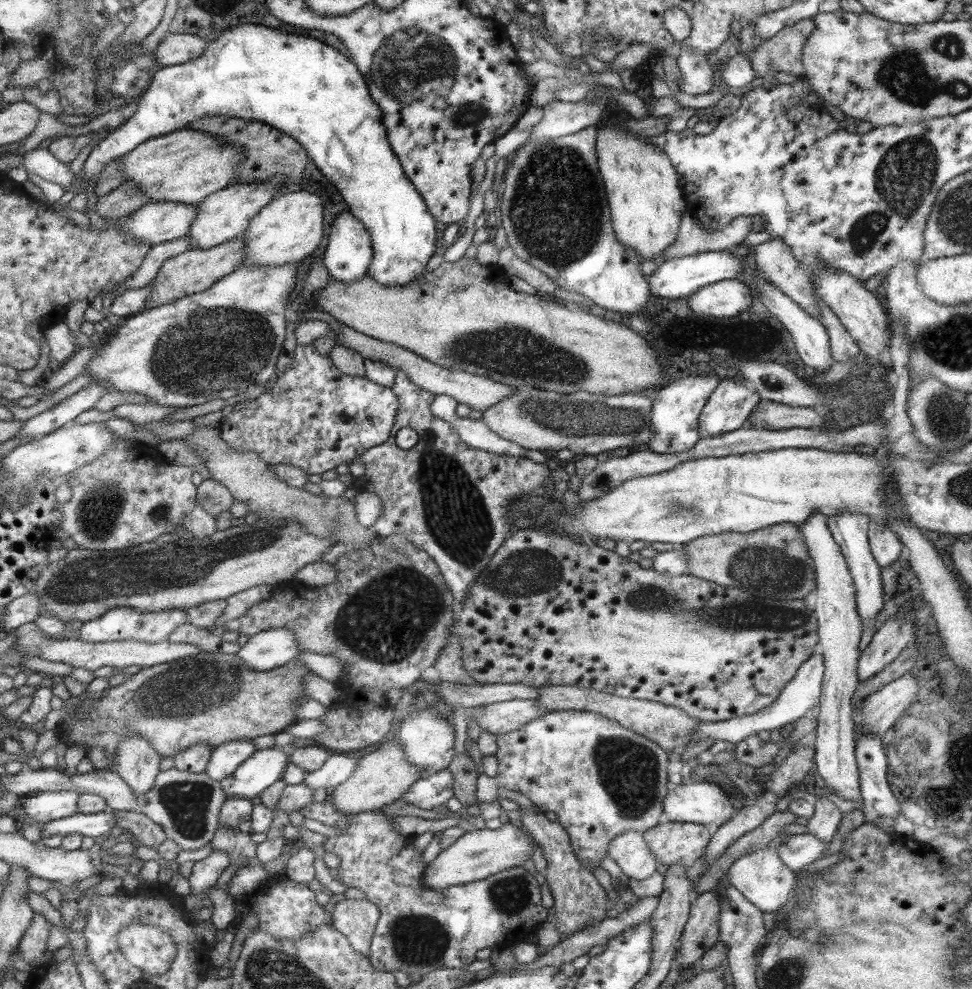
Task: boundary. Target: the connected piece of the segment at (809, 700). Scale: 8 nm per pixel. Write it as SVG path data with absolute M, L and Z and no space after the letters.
M816 650L799 666L795 676L791 677L791 680L785 684L771 704L767 704L765 708L761 708L757 712L747 716L736 716L717 722L697 721L697 725L695 725L693 733L691 733L691 739L705 740L705 738L711 738L715 742L717 740L725 740L725 742L735 744L743 740L747 735L765 735L770 730L780 730L785 724L795 723L807 710L811 710L813 706L818 706L823 673L824 664L822 654Z

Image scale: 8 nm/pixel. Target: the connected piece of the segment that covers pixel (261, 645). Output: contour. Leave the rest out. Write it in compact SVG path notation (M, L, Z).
M277 628L252 634L235 655L249 670L265 672L291 661L298 651L293 632Z

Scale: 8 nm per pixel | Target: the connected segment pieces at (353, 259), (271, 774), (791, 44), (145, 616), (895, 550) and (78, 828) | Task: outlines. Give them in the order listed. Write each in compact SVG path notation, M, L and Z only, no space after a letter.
M349 211L335 217L323 247L323 266L328 276L343 283L355 281L367 274L371 261L371 240L365 227Z
M277 746L255 749L229 776L220 780L226 798L258 796L281 778L288 764L288 754L287 749Z
M812 18L801 19L790 27L783 26L771 38L757 45L749 53L755 77L768 80L775 76L775 72L785 72L803 78L804 44L815 29Z
M120 607L105 612L102 618L87 622L79 629L79 638L87 642L111 642L124 640L139 640L155 643L167 640L181 624L187 623L185 609L173 608L157 612L137 612L135 608Z
M871 524L868 525L867 534L869 550L875 555L877 565L883 567L896 562L902 546L901 541L897 541L891 529L887 529L885 525Z
M112 809L106 812L99 812L98 814L82 814L75 813L72 816L61 818L60 820L53 820L40 826L40 833L43 837L52 837L60 834L63 838L73 835L81 834L83 837L97 838L101 836L104 839L109 838L109 834L113 827L115 827L115 816L111 813Z

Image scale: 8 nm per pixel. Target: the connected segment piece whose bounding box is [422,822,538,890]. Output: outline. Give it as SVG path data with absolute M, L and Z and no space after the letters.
M511 822L502 825L497 830L475 830L464 833L451 846L442 849L437 857L430 862L423 872L423 886L430 890L444 890L449 886L467 885L471 882L481 881L492 877L493 874L500 873L502 870L507 870L513 867L519 867L525 861L529 861L529 855L532 854L532 844L538 846L534 841L530 843L526 837L513 827Z

